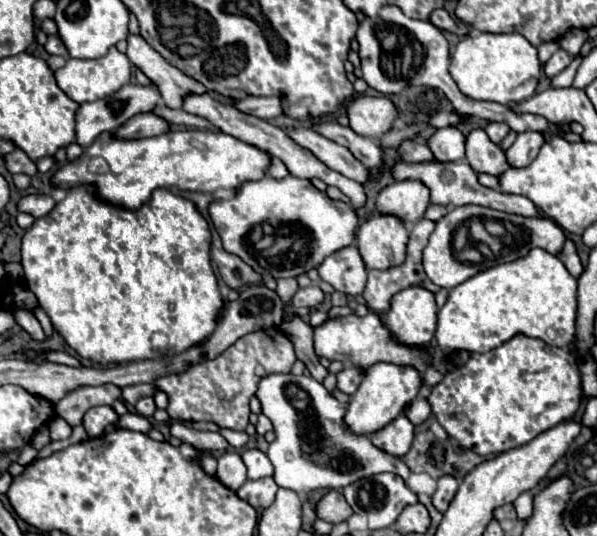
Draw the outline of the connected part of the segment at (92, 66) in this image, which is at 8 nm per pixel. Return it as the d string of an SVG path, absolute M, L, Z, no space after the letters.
M112 46L106 56L96 58L96 60L68 58L66 66L56 70L56 82L68 98L72 98L78 104L84 104L84 102L100 100L102 96L110 96L110 92L118 92L118 88L122 88L122 84L128 84L132 80L130 68L132 68L132 64L130 64L128 56L118 52L116 46Z

